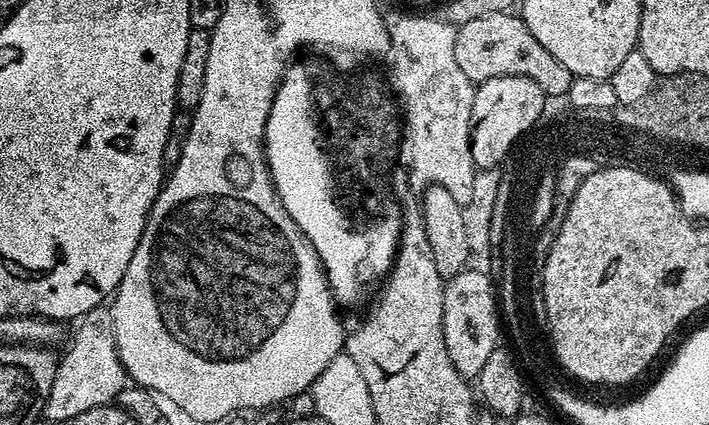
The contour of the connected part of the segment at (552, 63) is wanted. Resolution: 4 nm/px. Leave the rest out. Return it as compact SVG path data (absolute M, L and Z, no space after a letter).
M509 10L500 13L485 14L482 18L471 19L456 28L454 58L458 58L458 67L462 74L472 80L473 85L481 84L495 76L525 76L544 91L545 97L567 97L573 82L573 75L526 26L524 17Z

